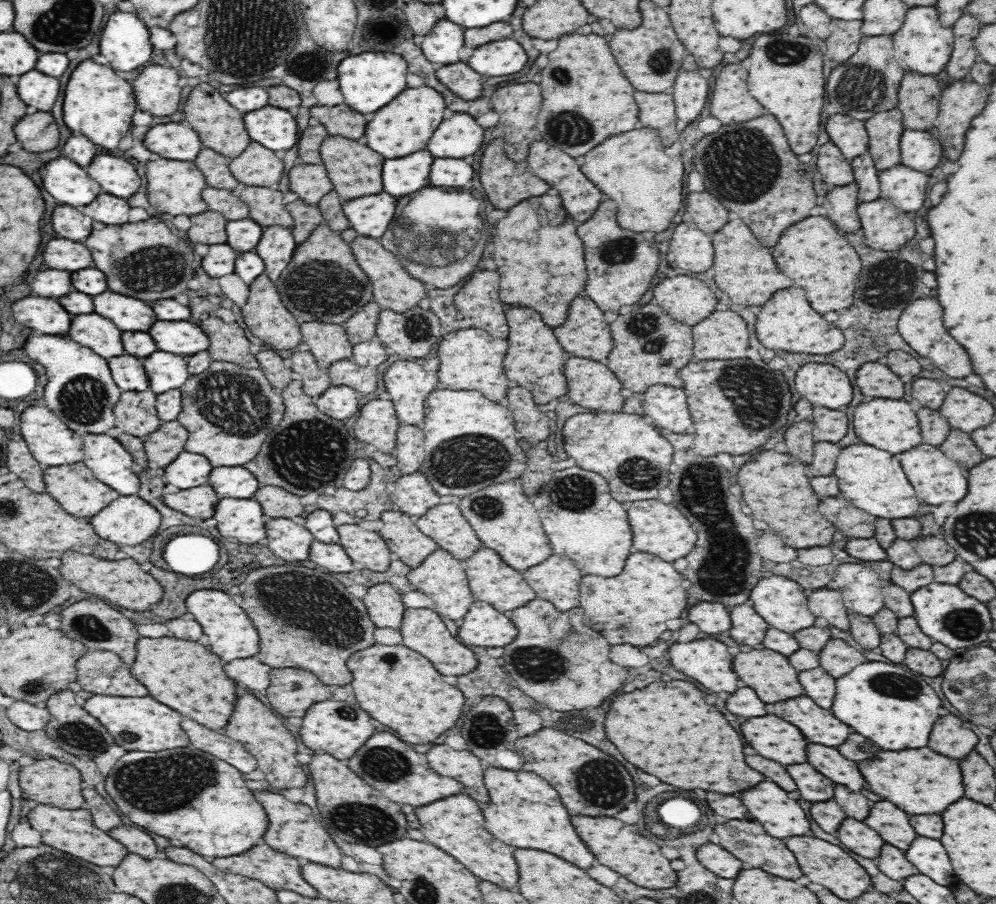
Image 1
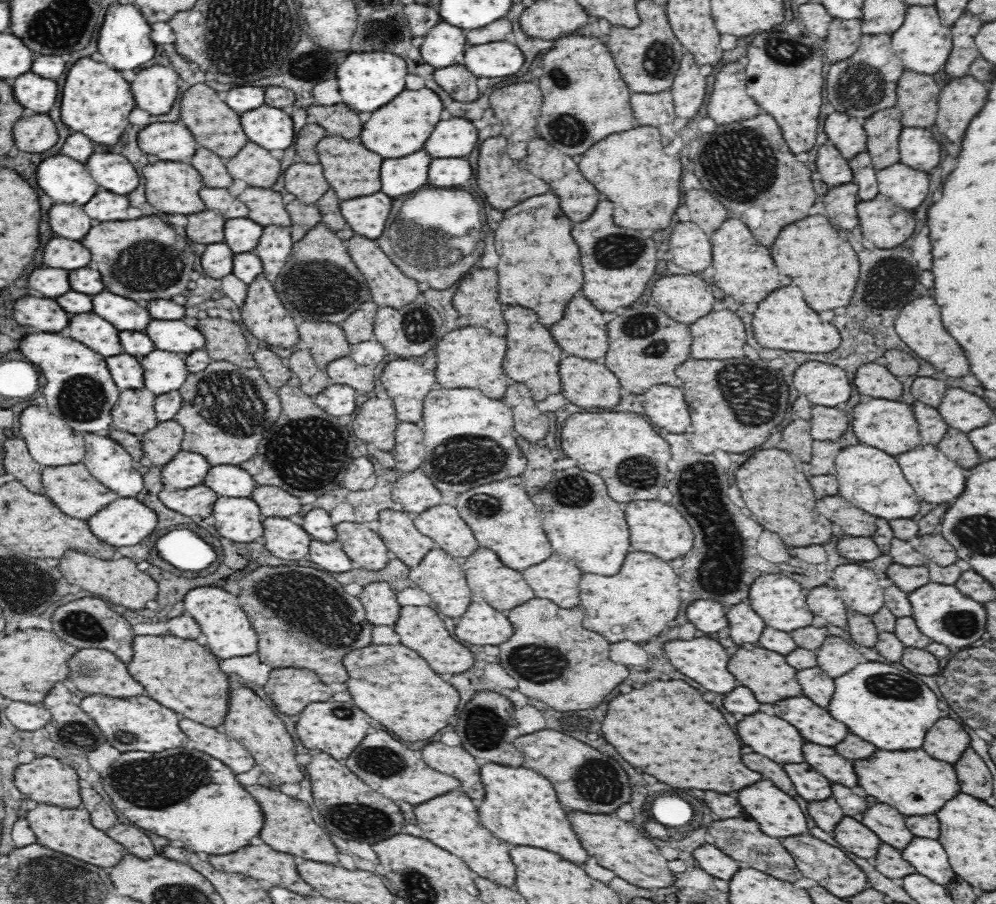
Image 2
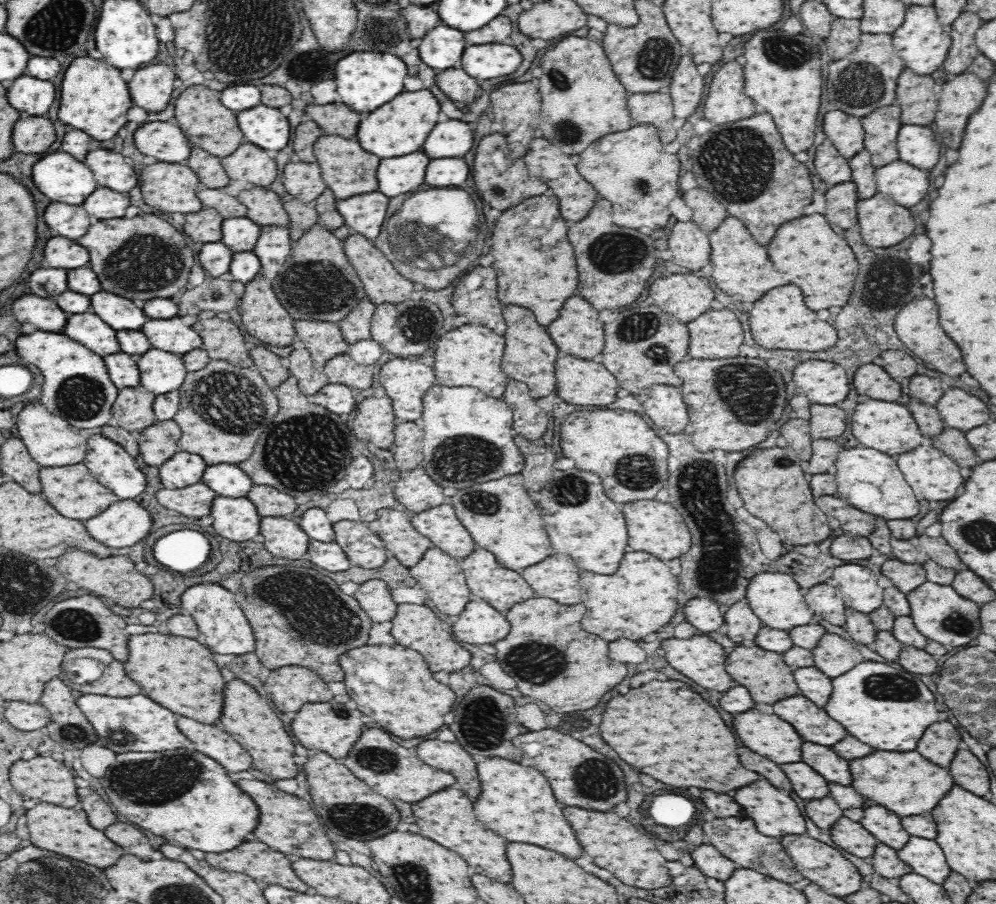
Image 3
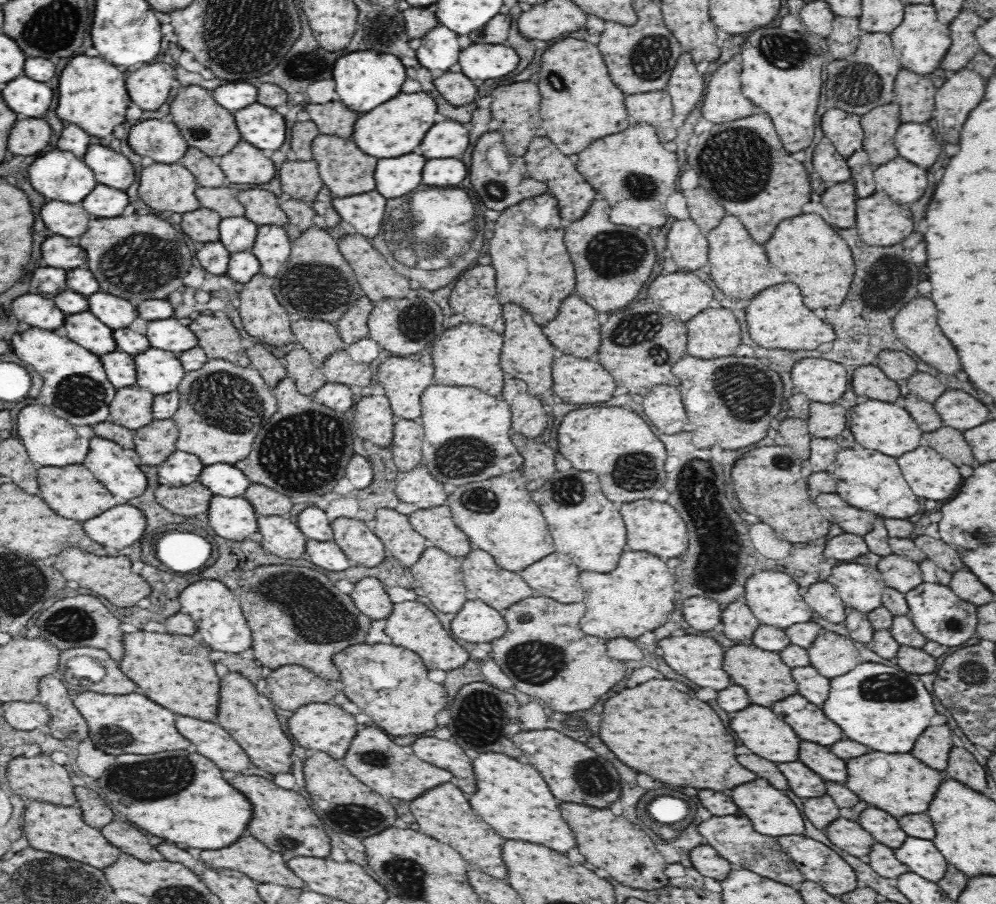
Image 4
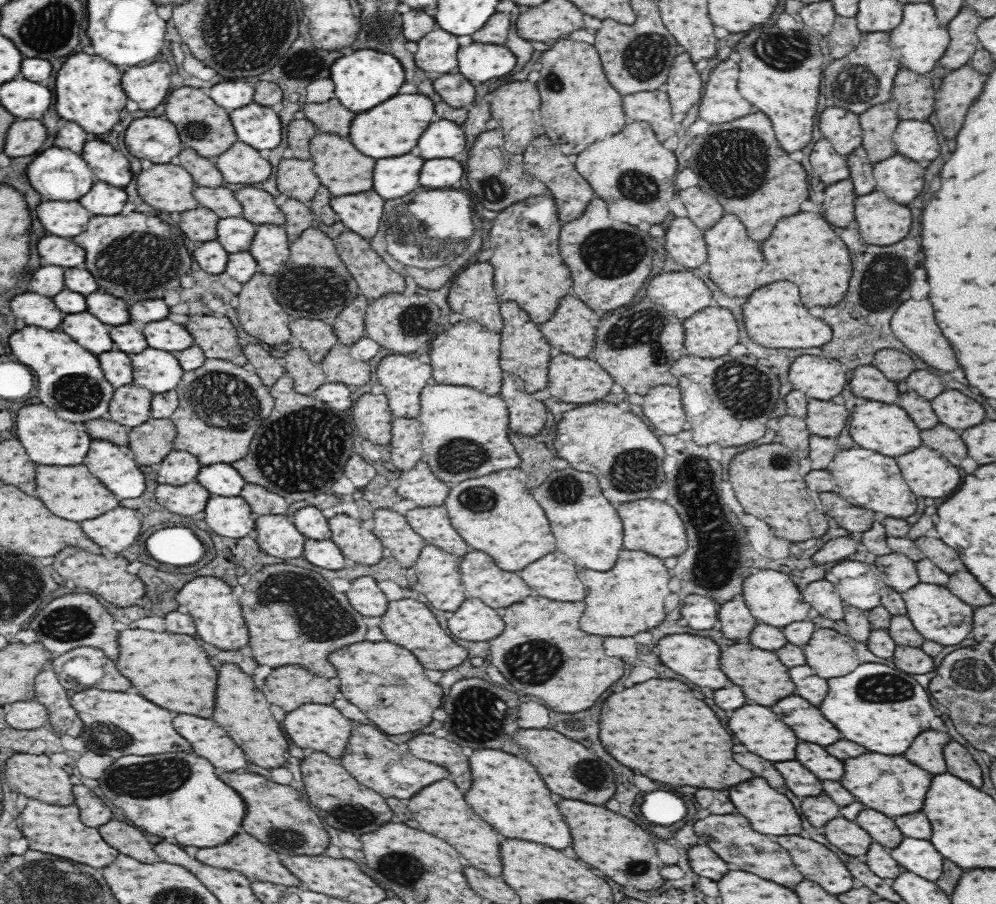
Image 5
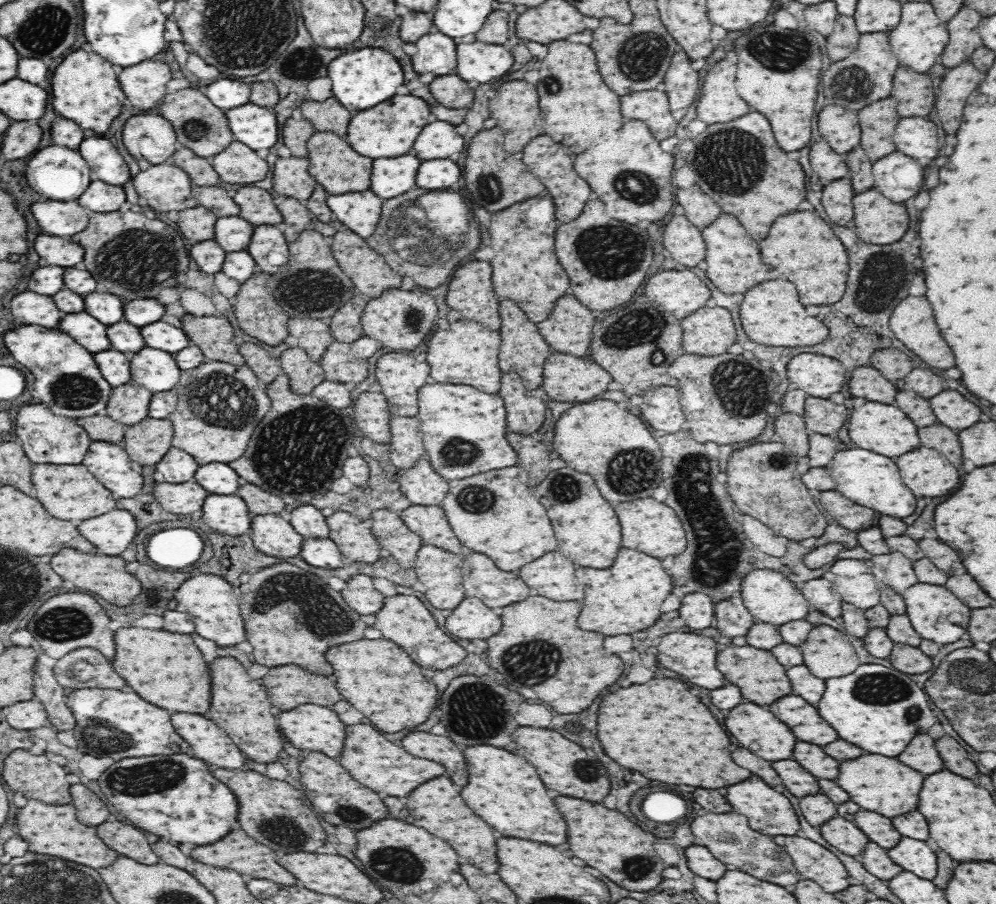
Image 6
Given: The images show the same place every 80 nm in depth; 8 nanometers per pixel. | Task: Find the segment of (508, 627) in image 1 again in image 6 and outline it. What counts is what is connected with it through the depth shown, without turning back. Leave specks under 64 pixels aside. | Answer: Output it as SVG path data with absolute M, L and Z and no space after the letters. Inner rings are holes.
M464 597L464 600L446 617L445 626L450 636L466 640L487 640L502 628L501 616L486 606L479 598Z

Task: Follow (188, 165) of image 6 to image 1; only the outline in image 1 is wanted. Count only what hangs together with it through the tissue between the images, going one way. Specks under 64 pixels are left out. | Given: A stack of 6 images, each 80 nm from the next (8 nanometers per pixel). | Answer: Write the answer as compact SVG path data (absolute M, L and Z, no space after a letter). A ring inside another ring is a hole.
M203 146L193 162L202 171L205 182L208 182L207 186L232 191L238 186L238 182L234 180L229 169L229 162L226 160L228 160L227 157Z

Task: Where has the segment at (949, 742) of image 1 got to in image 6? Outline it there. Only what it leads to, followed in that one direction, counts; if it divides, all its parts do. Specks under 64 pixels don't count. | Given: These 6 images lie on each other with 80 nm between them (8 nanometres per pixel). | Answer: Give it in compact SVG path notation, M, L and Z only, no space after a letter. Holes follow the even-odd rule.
M928 733L924 736L916 736L908 744L908 748L898 756L898 760L902 760L902 764L906 764L922 774L934 774L945 768L938 751L934 748L934 739Z

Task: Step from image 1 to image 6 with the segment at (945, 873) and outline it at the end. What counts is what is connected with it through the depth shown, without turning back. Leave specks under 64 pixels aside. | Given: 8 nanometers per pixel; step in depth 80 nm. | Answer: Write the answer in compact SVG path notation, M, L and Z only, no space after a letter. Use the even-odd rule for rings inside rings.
M902 837L898 844L887 849L887 852L890 859L904 871L931 881L937 874L936 853L923 840Z

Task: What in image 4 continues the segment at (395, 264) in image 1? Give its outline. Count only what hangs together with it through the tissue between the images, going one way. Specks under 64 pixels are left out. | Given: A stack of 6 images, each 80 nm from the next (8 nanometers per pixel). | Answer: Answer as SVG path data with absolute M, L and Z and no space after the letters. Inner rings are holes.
M349 230L348 234L338 240L338 248L352 267L363 294L371 301L376 302L382 298L404 298L408 294L408 290L410 290L408 278L397 273L384 258L384 255L378 252L365 236Z

